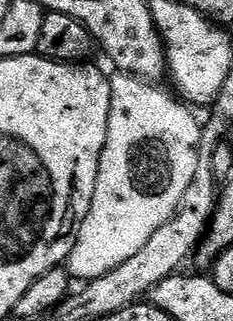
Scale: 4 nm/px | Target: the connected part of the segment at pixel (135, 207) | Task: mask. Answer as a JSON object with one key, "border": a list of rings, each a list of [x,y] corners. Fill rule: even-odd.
{"border":[[[117,75],[117,77],[114,76],[111,80],[111,115],[109,116],[103,155],[99,159],[99,175],[95,179],[95,195],[91,199],[91,207],[79,227],[77,238],[75,239],[75,247],[71,251],[67,262],[70,278],[77,280],[78,277],[81,283],[88,283],[94,281],[96,277],[107,275],[107,271],[127,263],[127,259],[131,259],[131,255],[136,255],[146,245],[147,239],[151,239],[151,235],[155,235],[155,231],[159,231],[159,227],[163,227],[163,223],[167,223],[167,219],[171,219],[171,215],[177,210],[179,203],[183,199],[183,191],[187,191],[187,187],[191,184],[191,178],[195,175],[197,149],[201,145],[202,126],[199,124],[199,121],[197,125],[196,119],[193,118],[192,112],[194,110],[188,104],[182,103],[172,92],[169,92],[170,94],[164,93],[163,90],[157,88],[161,87],[142,78],[128,75]]]}

